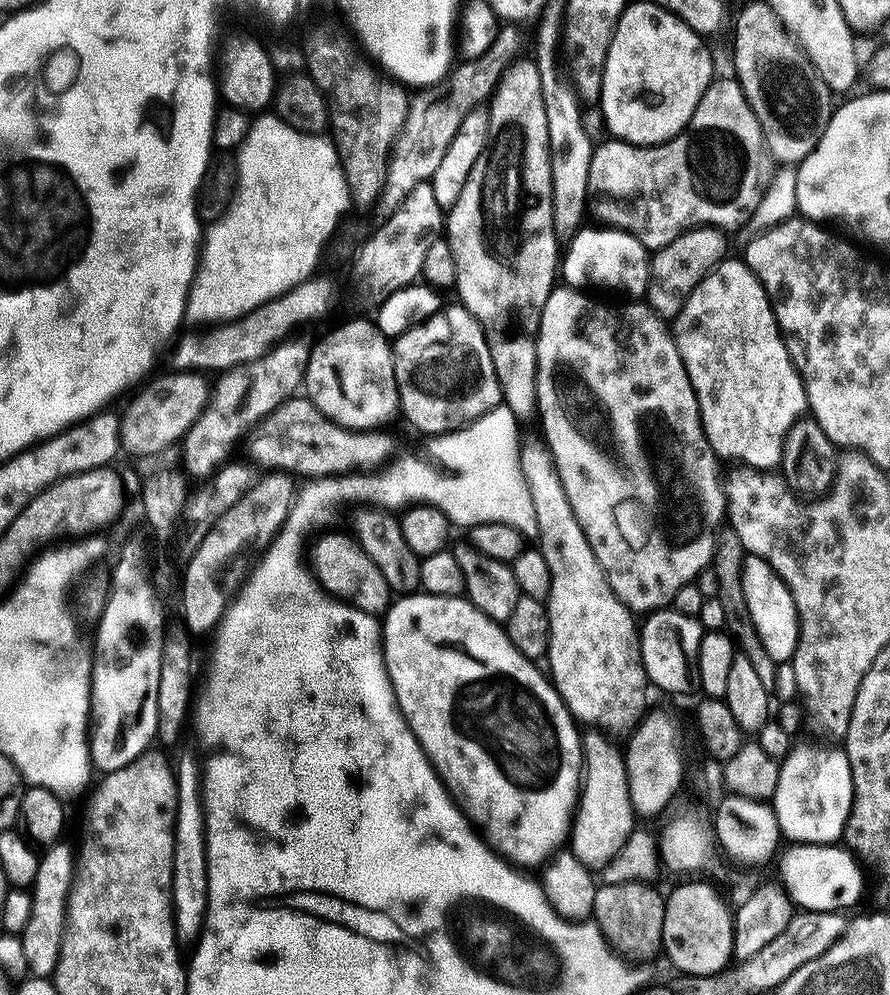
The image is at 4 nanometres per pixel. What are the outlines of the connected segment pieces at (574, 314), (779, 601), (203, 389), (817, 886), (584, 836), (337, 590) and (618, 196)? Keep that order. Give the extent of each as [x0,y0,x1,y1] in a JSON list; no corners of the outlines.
[[536,286,726,614],[742,554,800,662],[120,370,210,458],[779,843,861,912],[570,730,638,870],[314,532,394,614],[588,78,774,250]]

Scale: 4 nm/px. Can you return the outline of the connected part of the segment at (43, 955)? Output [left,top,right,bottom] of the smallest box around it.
[19,842,74,978]

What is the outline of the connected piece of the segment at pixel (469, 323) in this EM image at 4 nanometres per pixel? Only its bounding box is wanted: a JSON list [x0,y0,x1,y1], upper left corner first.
[394,306,501,434]

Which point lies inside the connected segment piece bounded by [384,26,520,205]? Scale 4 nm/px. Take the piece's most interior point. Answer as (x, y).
(433, 117)

